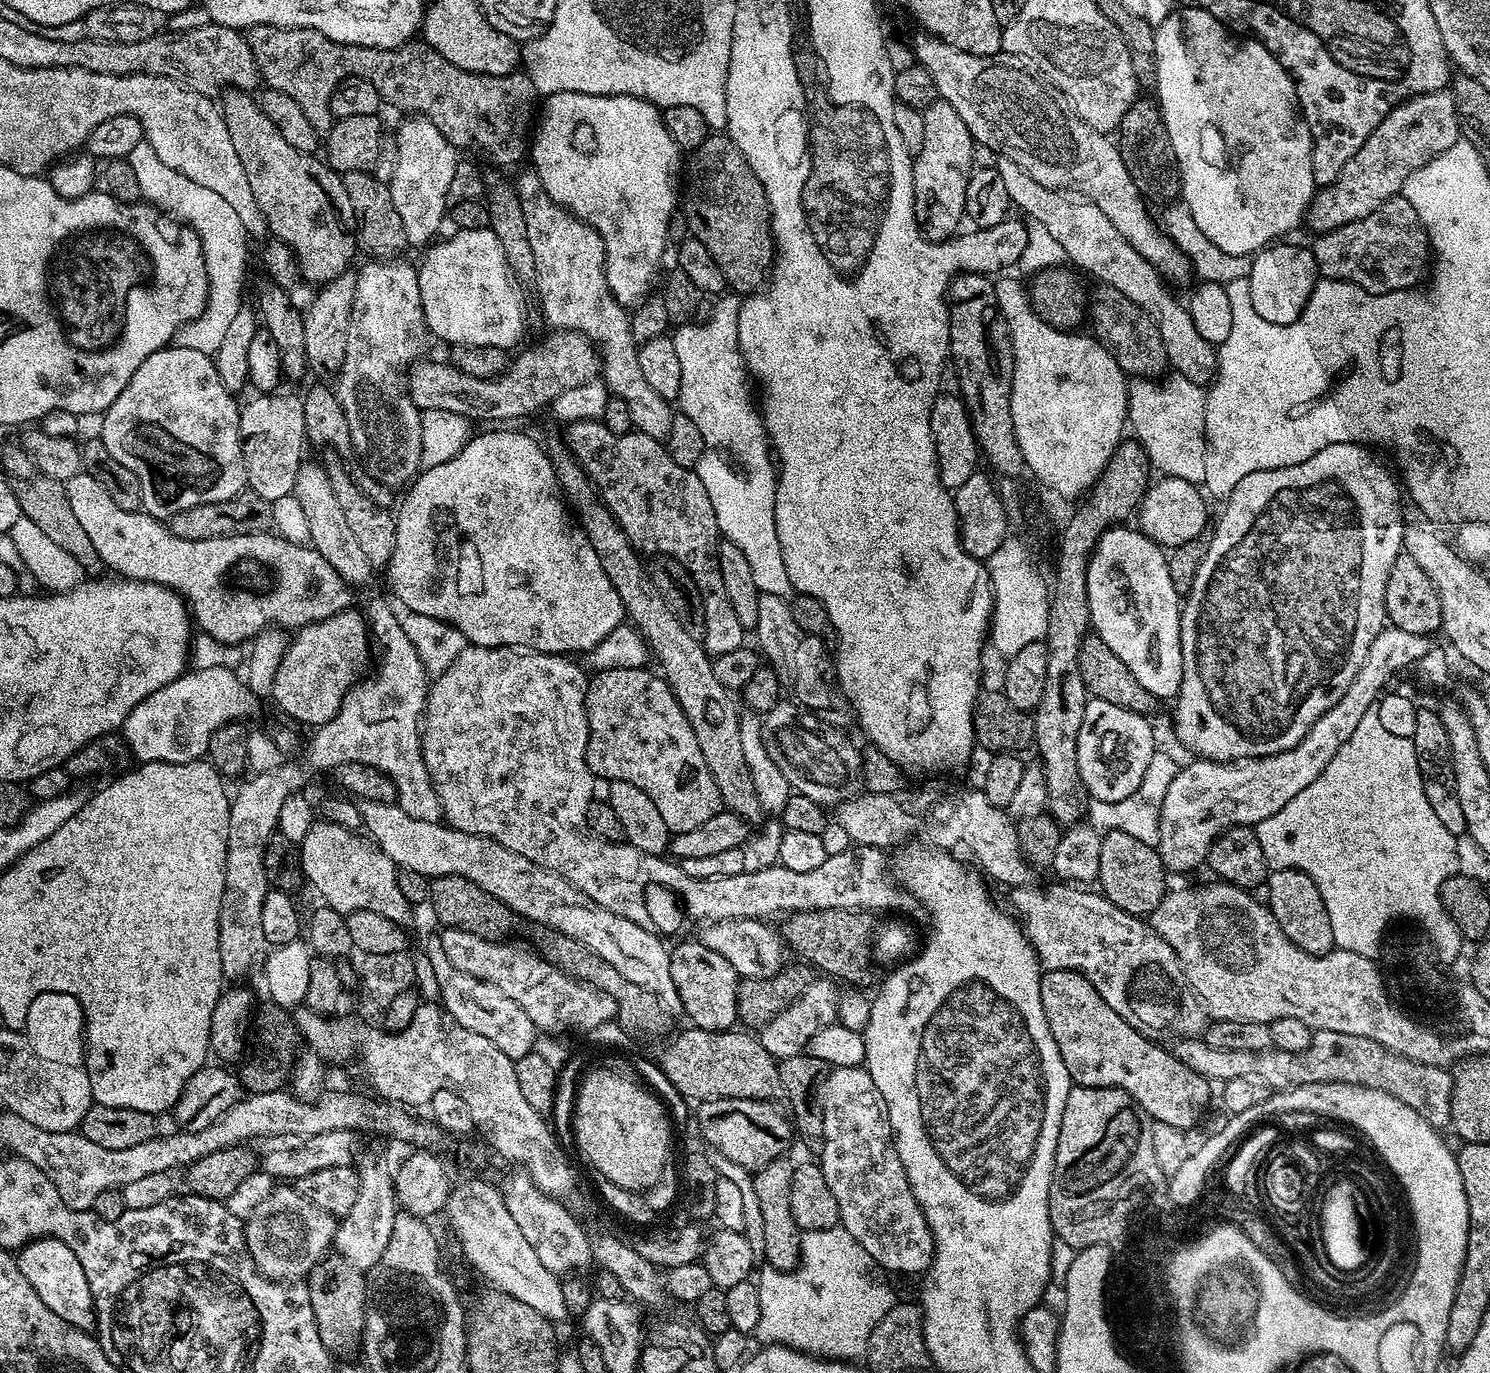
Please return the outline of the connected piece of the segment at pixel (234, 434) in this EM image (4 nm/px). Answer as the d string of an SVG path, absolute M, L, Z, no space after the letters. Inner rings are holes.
M179 346L160 348L134 370L134 378L130 378L126 390L122 390L103 413L104 425L98 436L104 441L106 450L110 450L110 454L114 454L114 458L138 478L142 508L149 516L167 518L182 510L190 510L190 506L222 502L245 491L248 474L239 434L241 409L236 400L237 397L222 386L216 361L207 352Z

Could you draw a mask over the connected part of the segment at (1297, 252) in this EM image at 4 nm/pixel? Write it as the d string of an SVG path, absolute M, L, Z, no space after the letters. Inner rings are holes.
M1288 242L1271 244L1255 253L1250 262L1250 272L1246 274L1250 286L1251 308L1271 325L1289 325L1296 321L1319 277L1316 259L1309 247L1284 243Z

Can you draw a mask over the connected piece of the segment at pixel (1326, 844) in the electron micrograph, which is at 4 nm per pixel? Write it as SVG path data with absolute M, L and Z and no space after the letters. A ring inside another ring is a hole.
M1372 705L1366 714L1362 714L1362 722L1358 722L1346 746L1338 750L1322 774L1290 803L1296 804L1296 808L1292 808L1296 816L1288 812L1287 806L1277 812L1288 820L1288 824L1272 832L1272 856L1266 856L1266 860L1272 860L1269 864L1271 871L1300 869L1314 878L1314 886L1332 884L1332 892L1328 892L1332 908L1326 908L1326 914L1332 912L1330 930L1336 928L1336 924L1360 924L1360 940L1340 940L1335 947L1354 954L1379 957L1380 944L1389 931L1388 923L1391 920L1413 920L1424 927L1423 935L1437 961L1454 960L1459 956L1466 940L1445 912L1439 896L1442 882L1457 875L1457 837L1442 826L1438 814L1434 814L1430 806L1420 773L1420 756L1411 736L1390 734L1390 730L1384 729L1379 721L1376 705ZM1388 892L1400 892L1400 896L1396 896L1396 904L1384 904L1384 908L1380 908L1380 900L1388 900Z

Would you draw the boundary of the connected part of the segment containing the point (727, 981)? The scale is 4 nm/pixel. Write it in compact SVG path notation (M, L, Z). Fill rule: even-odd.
M699 939L684 940L677 948L671 949L672 957L670 958L670 974L674 977L674 986L678 990L678 998L684 1007L683 1015L689 1016L691 1027L710 1030L711 1032L727 1032L737 1023L738 1017L738 986L740 980L736 975L734 966L722 954L717 954L710 950L710 946L700 943Z

